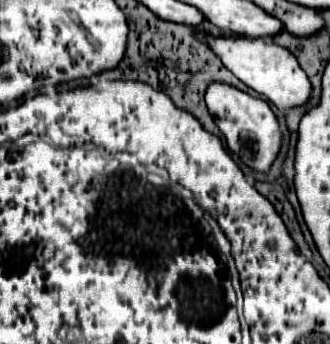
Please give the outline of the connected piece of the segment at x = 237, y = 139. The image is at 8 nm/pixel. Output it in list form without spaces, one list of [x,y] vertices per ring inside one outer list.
[[[208,82],[204,98],[216,126],[228,140],[228,150],[238,154],[240,160],[254,170],[268,170],[276,152],[280,150],[280,128],[270,106],[262,98],[254,98],[224,82]]]

